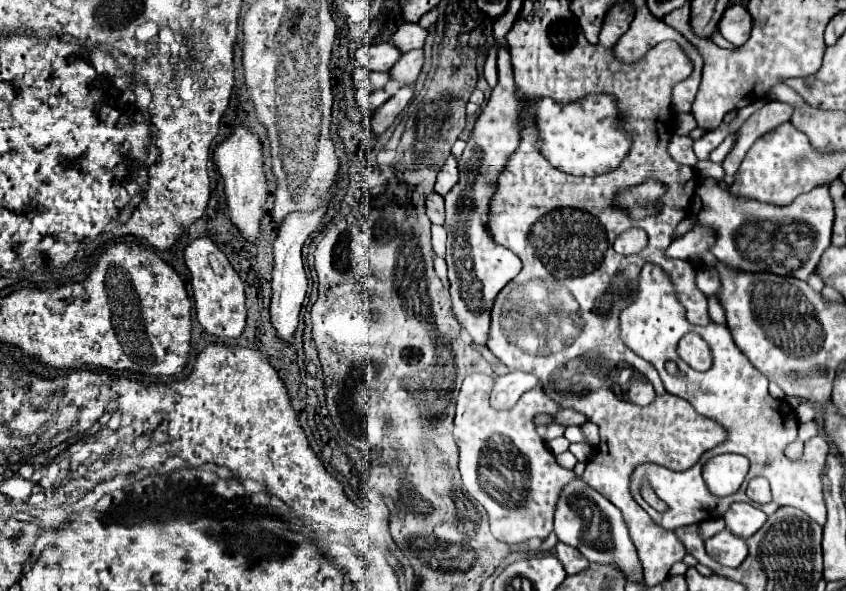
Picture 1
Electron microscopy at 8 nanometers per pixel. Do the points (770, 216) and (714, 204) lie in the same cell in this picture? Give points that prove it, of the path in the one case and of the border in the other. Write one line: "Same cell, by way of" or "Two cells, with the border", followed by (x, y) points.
Same cell, by way of (742, 216)

